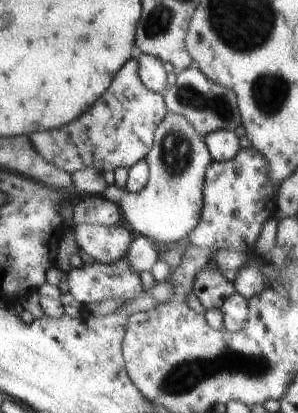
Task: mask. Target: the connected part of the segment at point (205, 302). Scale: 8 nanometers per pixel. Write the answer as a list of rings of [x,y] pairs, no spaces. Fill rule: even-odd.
[[[213,265],[200,272],[194,292],[206,311],[222,308],[224,302],[228,302],[228,298],[238,294],[235,282],[228,280],[222,270]]]

